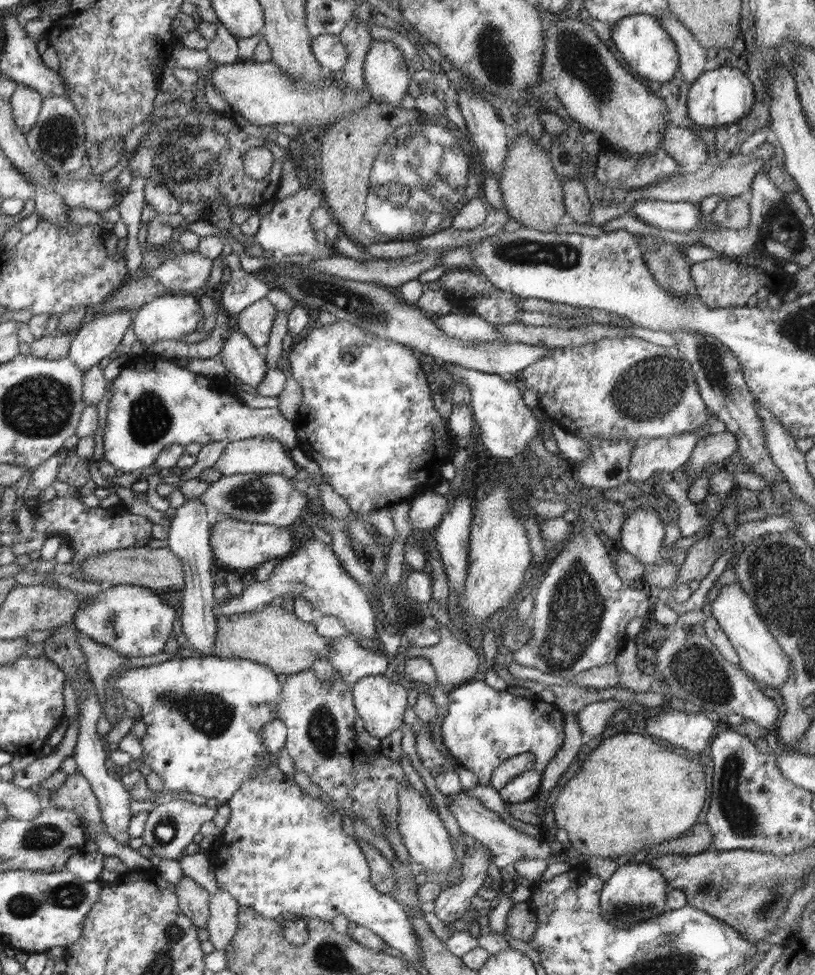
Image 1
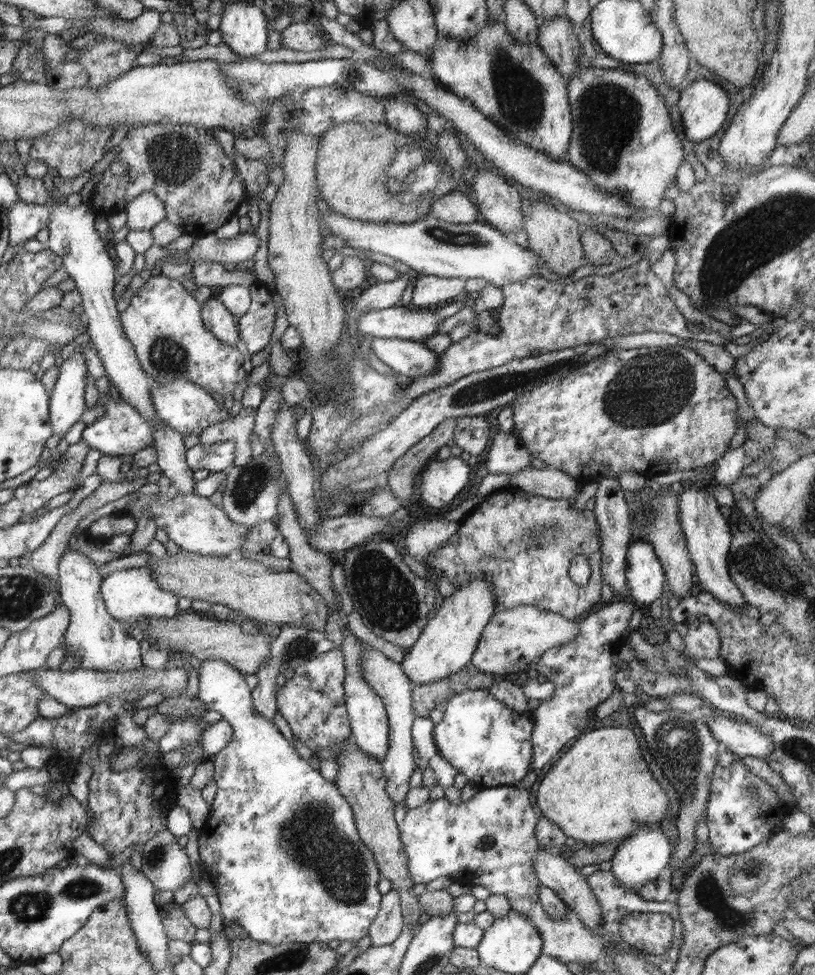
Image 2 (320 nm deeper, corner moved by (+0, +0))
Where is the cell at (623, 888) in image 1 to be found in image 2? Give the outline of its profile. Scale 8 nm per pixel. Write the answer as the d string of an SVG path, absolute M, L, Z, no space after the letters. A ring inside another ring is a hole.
M661 827L638 828L634 834L620 841L616 847L611 872L625 889L635 890L647 882L658 879L658 874L668 867L672 858L672 844Z

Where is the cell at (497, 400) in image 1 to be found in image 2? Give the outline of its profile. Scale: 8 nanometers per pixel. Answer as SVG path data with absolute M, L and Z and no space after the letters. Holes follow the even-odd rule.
M375 337L370 342L370 348L384 364L390 366L404 380L429 375L438 366L439 356L428 349L424 342Z

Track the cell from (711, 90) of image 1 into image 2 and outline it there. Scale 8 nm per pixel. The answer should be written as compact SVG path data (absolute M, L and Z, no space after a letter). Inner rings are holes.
M695 80L680 92L677 104L688 140L702 142L717 134L728 116L726 89L714 80Z

